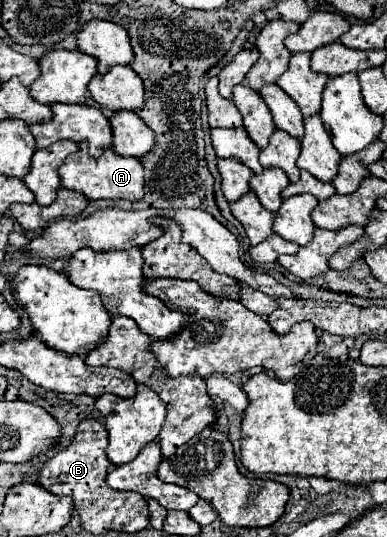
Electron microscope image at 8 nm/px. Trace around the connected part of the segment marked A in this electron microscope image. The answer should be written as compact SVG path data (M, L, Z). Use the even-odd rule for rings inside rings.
M80 144L78 154L70 156L60 166L58 172L60 172L60 178L62 178L62 186L82 192L88 200L98 200L98 198L104 198L104 200L120 200L120 198L124 198L124 200L142 200L142 196L144 196L144 168L142 168L140 160L134 158L134 156L120 156L112 148L106 148L100 154L100 158L92 158L86 150L82 150L82 144Z

